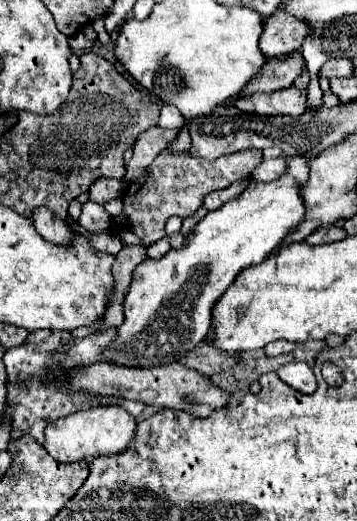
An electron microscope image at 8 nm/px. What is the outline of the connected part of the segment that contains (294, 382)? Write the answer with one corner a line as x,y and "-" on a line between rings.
290,362
284,364
276,370
276,374
294,390
304,392
304,394
312,394
316,390
316,380
314,380
314,372
306,362

